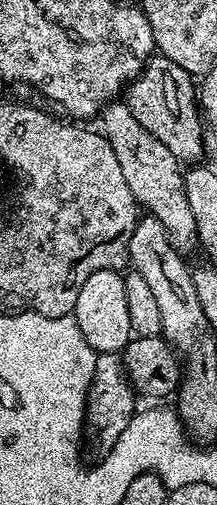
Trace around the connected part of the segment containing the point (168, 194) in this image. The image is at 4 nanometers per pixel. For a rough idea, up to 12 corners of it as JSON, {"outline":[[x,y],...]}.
{"outline":[[108,103],[101,134],[136,204],[165,225],[180,253],[196,250],[179,159]]}

